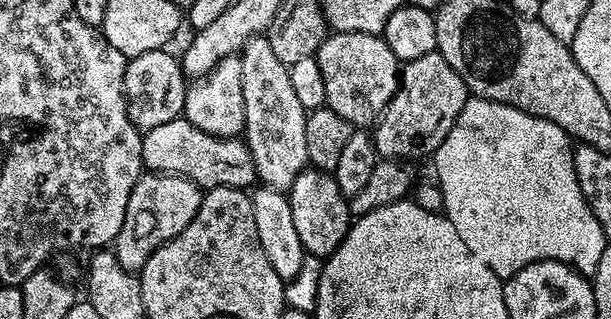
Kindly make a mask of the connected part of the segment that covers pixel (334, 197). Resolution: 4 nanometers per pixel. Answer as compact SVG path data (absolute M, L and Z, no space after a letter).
M314 167L305 168L297 175L289 196L293 227L297 227L304 254L324 259L330 257L351 230L353 220L348 198L344 197L341 187L337 187L334 176Z

